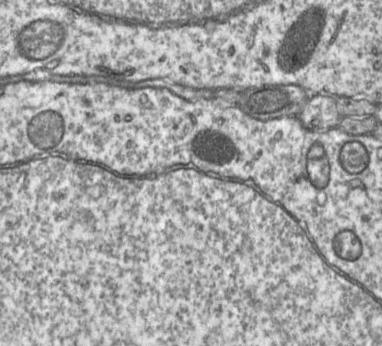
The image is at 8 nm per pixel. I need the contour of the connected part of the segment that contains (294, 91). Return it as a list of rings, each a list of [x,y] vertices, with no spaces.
[[[296,84],[271,85],[239,91],[238,107],[259,120],[297,116],[310,92]]]

